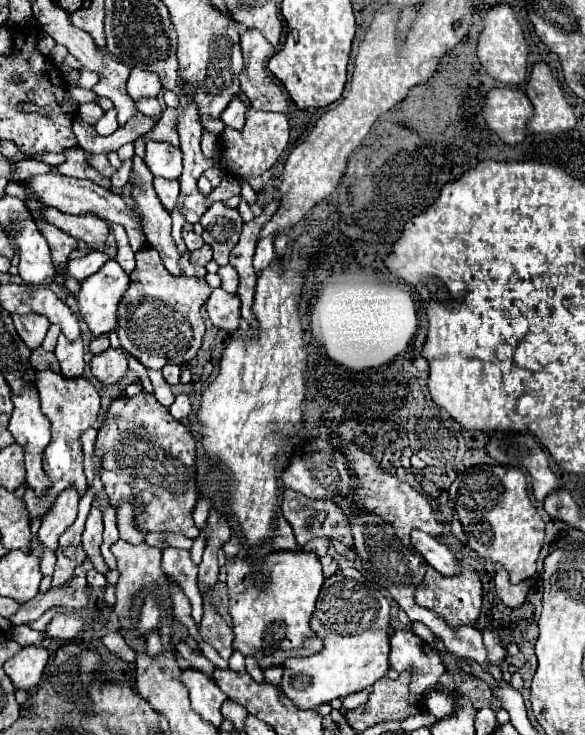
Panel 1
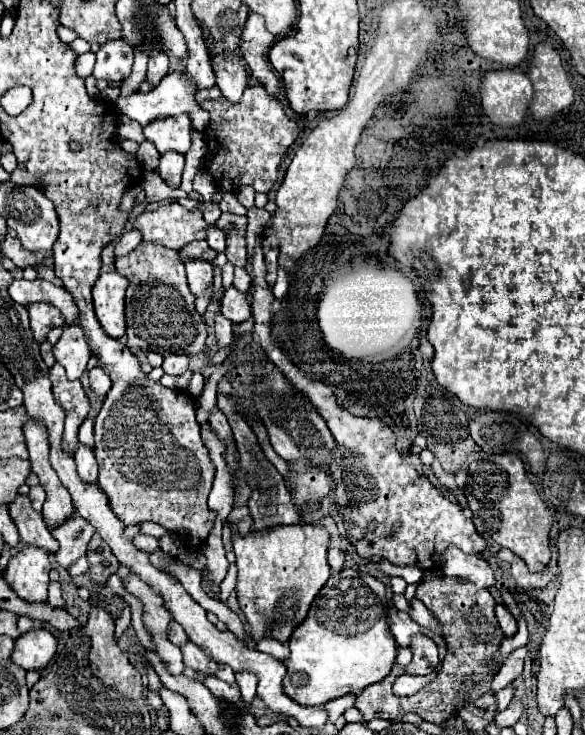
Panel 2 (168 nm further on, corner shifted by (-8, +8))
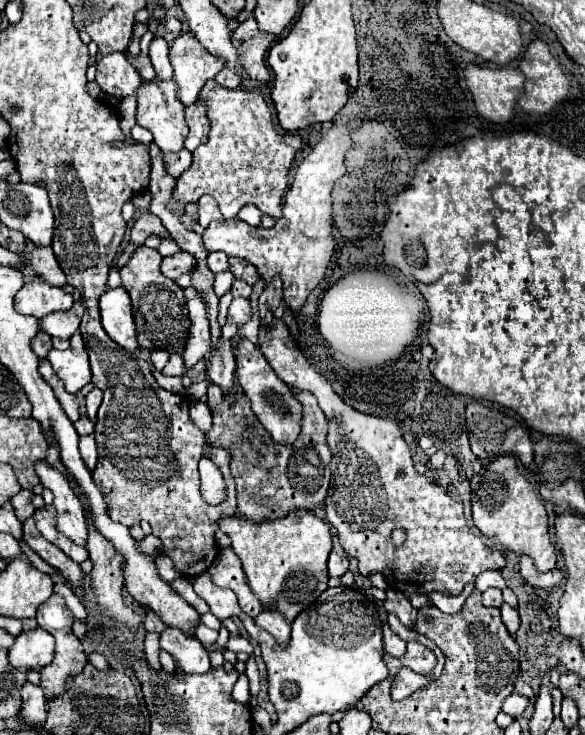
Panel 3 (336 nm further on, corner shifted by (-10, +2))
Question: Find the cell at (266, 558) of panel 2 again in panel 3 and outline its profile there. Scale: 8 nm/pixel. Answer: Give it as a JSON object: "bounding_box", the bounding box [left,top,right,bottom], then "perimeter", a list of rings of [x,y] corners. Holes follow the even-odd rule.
{"bounding_box":[218,509,332,623],"perimeter":[[[292,509],[284,517],[266,519],[262,523],[234,515],[222,517],[218,525],[230,537],[250,589],[260,597],[264,609],[278,609],[292,623],[304,607],[314,603],[314,599],[328,589],[326,559],[332,551],[330,527],[312,511]]]}

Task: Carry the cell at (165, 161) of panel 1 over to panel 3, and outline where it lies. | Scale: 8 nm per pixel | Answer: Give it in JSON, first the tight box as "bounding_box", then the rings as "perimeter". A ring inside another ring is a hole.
{"bounding_box":[136,79,188,153],"perimeter":[[[154,79],[154,81],[144,81],[136,93],[136,101],[138,101],[138,109],[136,109],[136,123],[146,127],[152,135],[154,135],[154,143],[162,149],[162,153],[170,153],[170,151],[180,151],[184,147],[184,139],[188,135],[188,125],[184,119],[184,105],[176,95],[176,81],[162,81],[162,79]]]}

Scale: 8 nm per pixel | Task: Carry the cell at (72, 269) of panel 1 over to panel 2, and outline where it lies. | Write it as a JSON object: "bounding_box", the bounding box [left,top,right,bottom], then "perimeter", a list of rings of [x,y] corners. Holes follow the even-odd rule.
{"bounding_box":[114,229,142,257],"perimeter":[[[136,229],[128,231],[128,233],[126,233],[126,235],[122,235],[122,237],[120,237],[120,241],[116,243],[116,247],[114,247],[114,257],[128,255],[132,249],[136,249],[136,247],[140,245],[140,241],[142,241],[142,237],[140,237],[140,233],[138,233]]]}

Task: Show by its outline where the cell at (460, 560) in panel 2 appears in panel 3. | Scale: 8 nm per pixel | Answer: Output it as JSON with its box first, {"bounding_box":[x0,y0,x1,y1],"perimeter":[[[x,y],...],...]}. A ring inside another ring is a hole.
{"bounding_box":[482,589,502,607],"perimeter":[[[486,589],[482,593],[482,605],[486,607],[502,607],[502,591],[500,589]]]}

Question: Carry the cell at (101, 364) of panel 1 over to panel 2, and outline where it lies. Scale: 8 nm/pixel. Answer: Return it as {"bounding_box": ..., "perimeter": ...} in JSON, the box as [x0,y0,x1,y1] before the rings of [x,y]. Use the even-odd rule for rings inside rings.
{"bounding_box":[90,365,112,397],"perimeter":[[[96,365],[96,367],[90,371],[90,385],[92,385],[92,389],[94,389],[100,397],[104,397],[104,395],[108,393],[108,389],[112,387],[112,381],[110,381],[110,377],[106,375],[106,371],[104,371],[100,365]]]}

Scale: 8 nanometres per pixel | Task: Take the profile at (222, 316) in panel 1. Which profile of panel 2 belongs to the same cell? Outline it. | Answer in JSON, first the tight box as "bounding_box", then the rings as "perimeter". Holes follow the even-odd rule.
{"bounding_box":[220,287,252,325],"perimeter":[[[236,287],[226,289],[226,293],[222,297],[222,303],[220,303],[220,309],[222,309],[222,315],[236,325],[252,317],[250,303],[248,303],[246,295],[240,293]]]}

